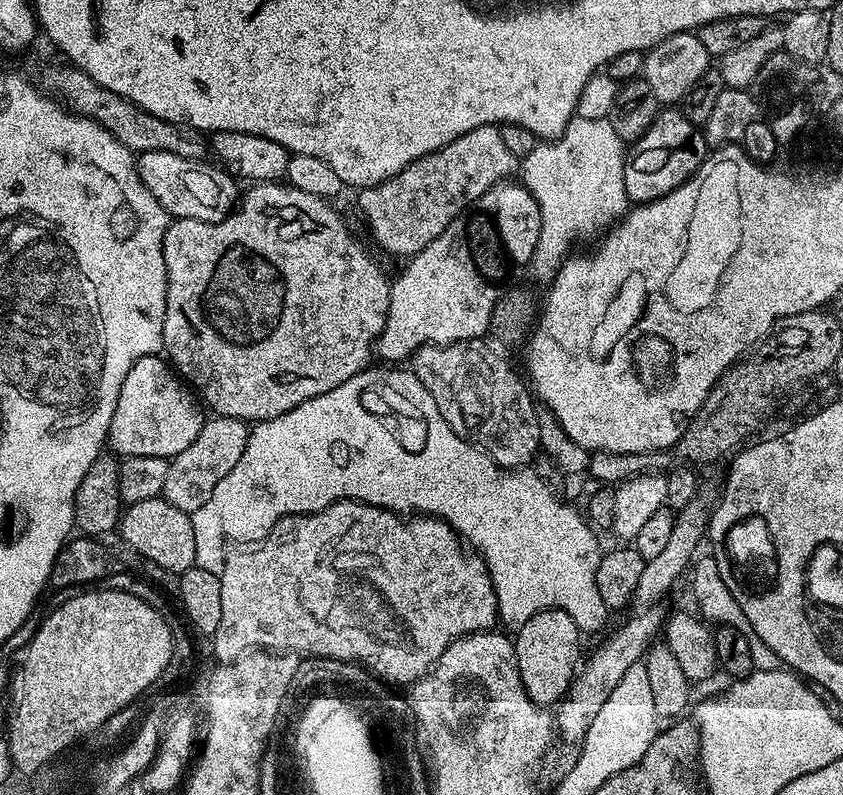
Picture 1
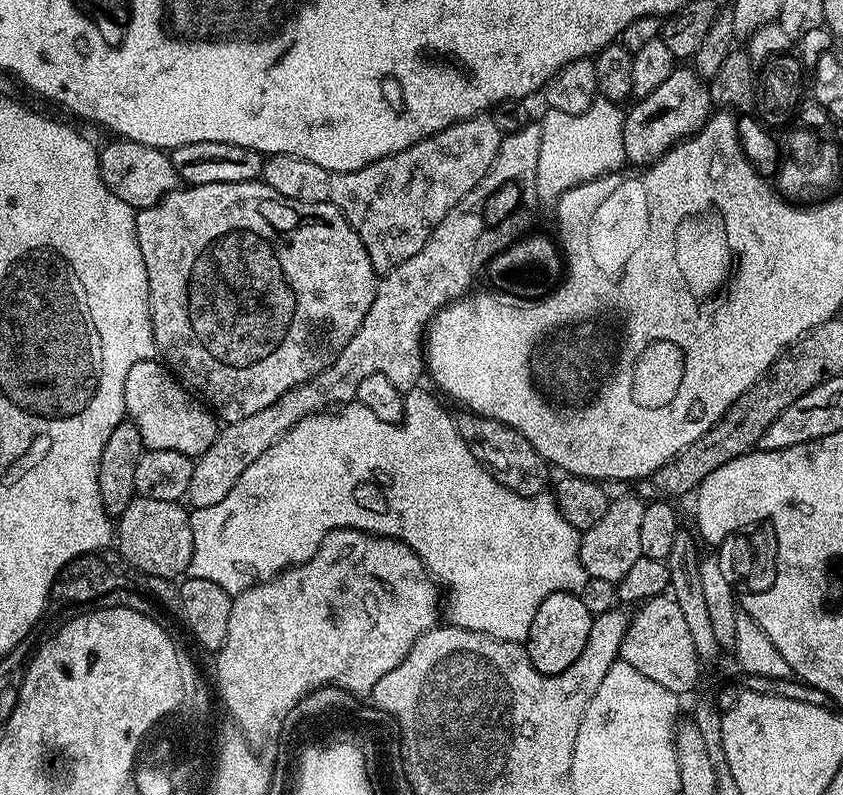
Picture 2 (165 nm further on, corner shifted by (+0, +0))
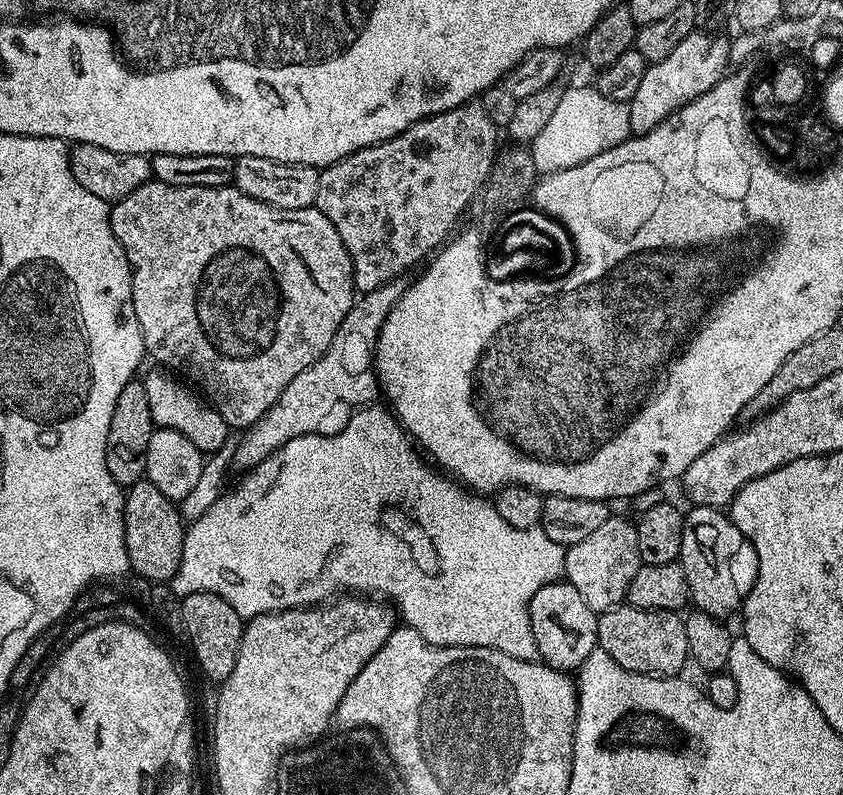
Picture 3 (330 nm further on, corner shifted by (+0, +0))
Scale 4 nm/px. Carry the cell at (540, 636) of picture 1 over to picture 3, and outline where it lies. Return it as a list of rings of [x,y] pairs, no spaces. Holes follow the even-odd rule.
[[[547,584],[542,590],[533,592],[527,617],[534,634],[537,657],[560,672],[575,673],[598,646],[597,613],[586,606],[582,594],[578,594],[572,584]]]

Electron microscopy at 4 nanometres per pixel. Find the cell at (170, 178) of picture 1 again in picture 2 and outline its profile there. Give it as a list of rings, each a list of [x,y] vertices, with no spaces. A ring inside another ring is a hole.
[[[123,138],[113,141],[113,144],[99,149],[100,173],[102,182],[106,182],[108,189],[118,198],[122,198],[122,202],[137,210],[149,208],[160,203],[163,196],[176,191],[178,177],[172,165],[172,157],[165,149],[151,148]]]

